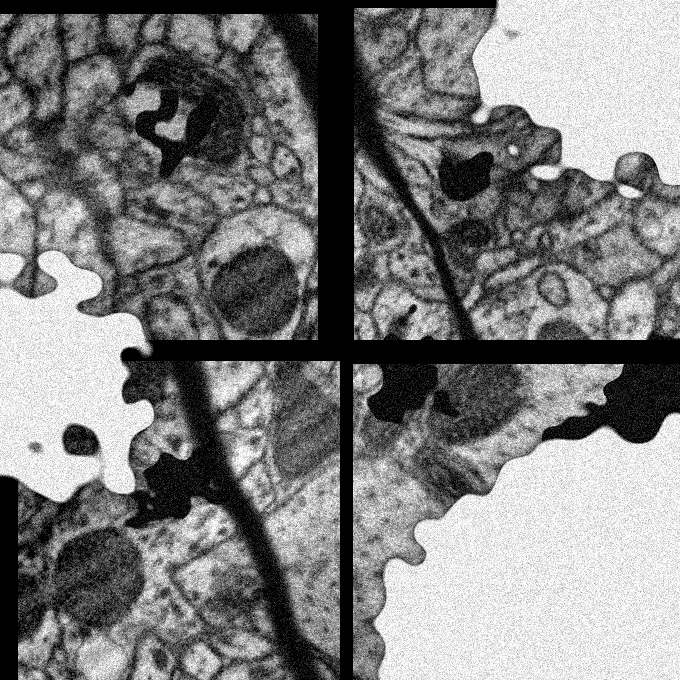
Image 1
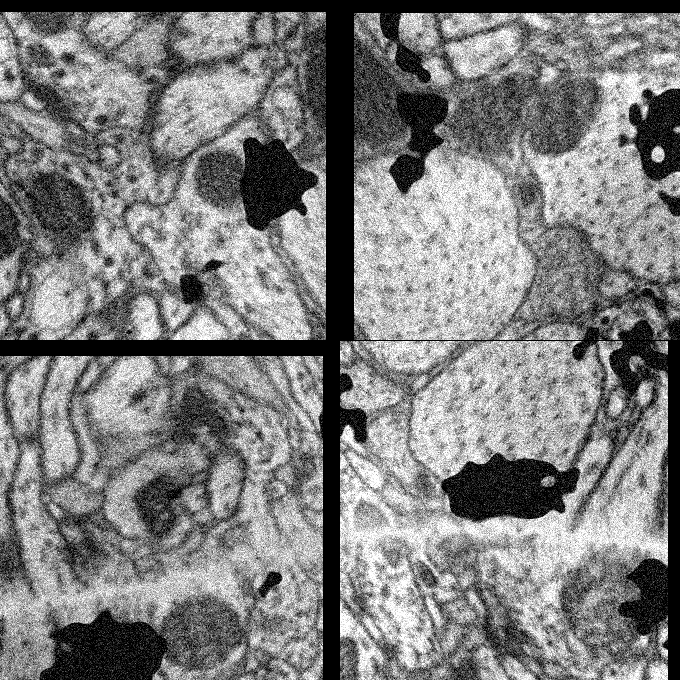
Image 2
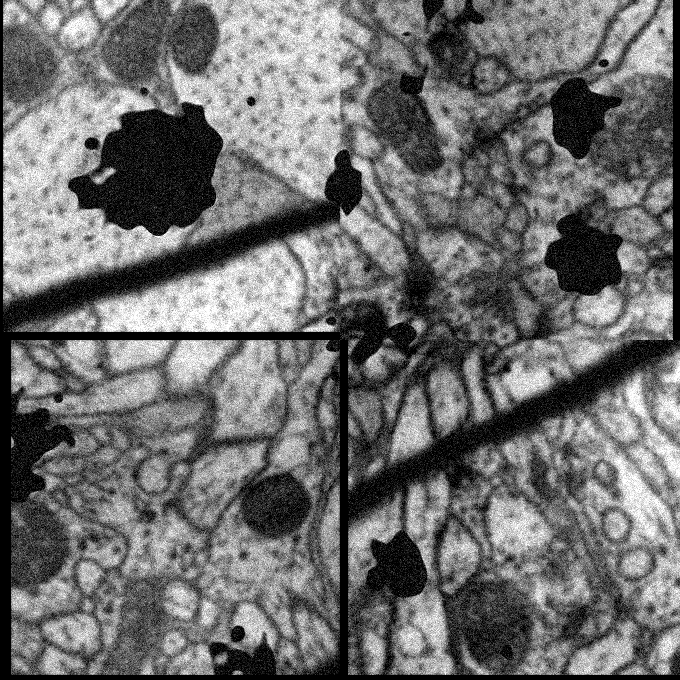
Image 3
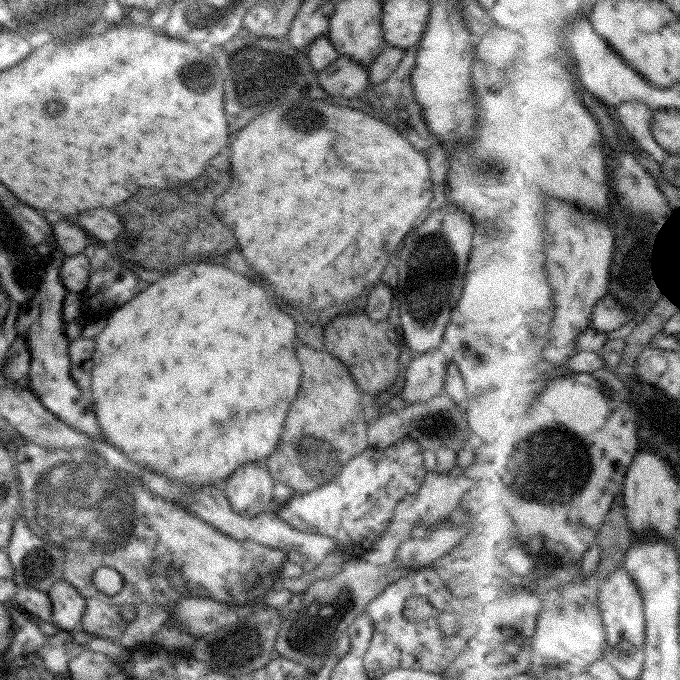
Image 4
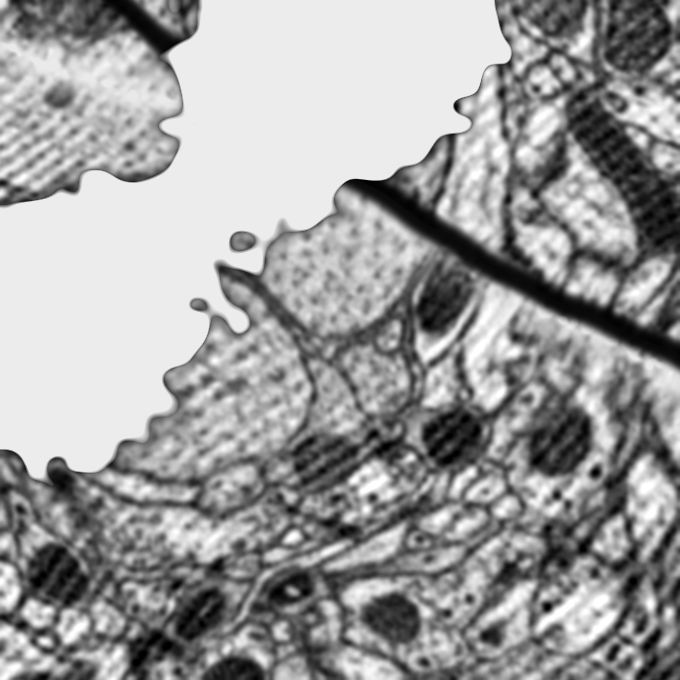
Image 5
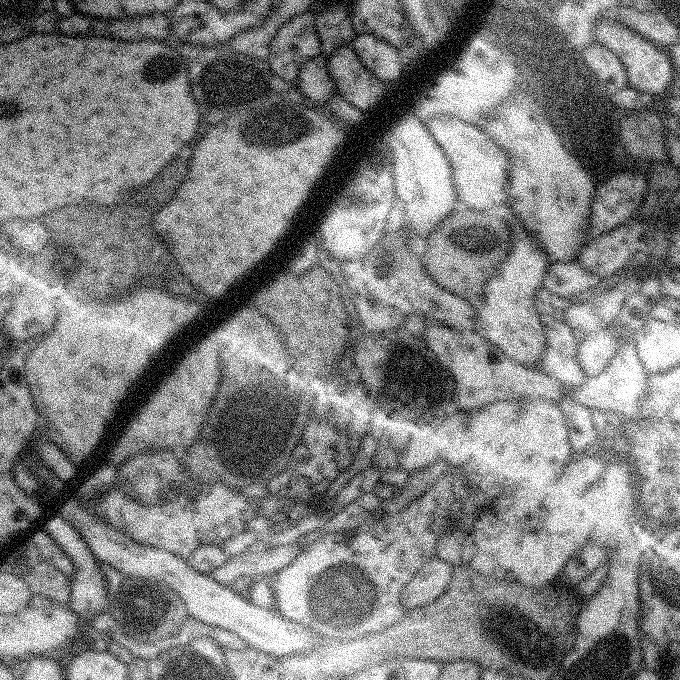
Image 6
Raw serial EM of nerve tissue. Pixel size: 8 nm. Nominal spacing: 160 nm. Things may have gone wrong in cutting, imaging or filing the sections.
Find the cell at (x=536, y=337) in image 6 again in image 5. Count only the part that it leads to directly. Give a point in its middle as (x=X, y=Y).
(x=587, y=293)

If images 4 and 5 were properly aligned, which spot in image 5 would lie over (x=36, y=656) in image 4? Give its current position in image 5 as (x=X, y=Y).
(x=45, y=665)

